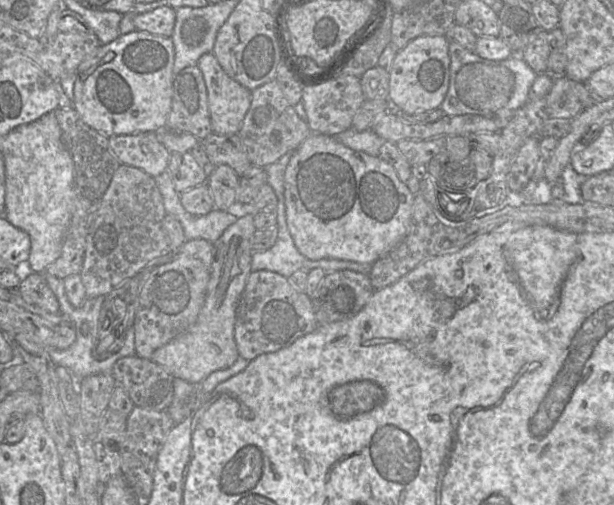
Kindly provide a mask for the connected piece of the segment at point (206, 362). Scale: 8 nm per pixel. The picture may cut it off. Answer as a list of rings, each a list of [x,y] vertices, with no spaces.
[[[246,214],[230,225],[215,241],[214,260],[204,303],[194,325],[166,345],[155,350],[151,360],[174,378],[197,385],[212,372],[232,366],[240,357],[234,339],[236,309],[252,269],[254,215]]]

